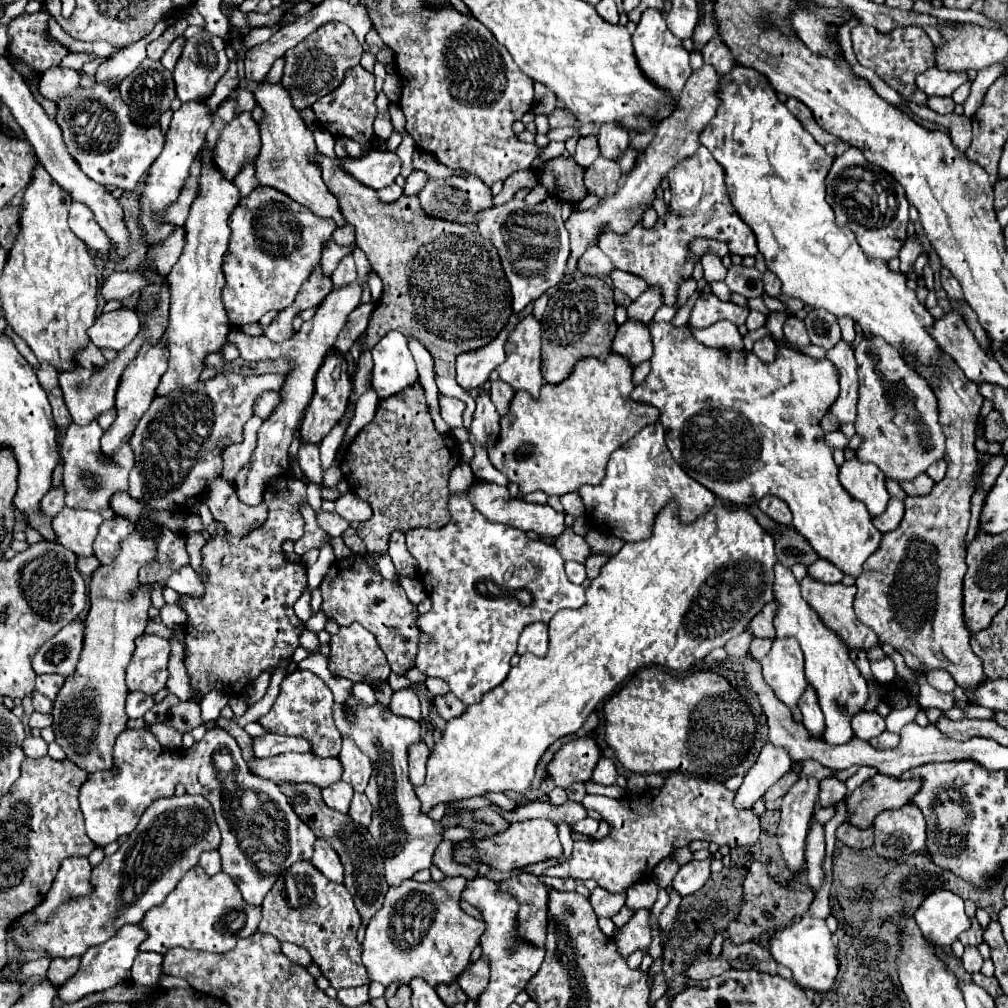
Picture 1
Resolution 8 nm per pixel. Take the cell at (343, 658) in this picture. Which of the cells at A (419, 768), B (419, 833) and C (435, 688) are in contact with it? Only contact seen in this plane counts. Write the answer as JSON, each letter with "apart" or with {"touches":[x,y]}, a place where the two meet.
{"A":"apart","B":{"touches":[345,677]},"C":"apart"}

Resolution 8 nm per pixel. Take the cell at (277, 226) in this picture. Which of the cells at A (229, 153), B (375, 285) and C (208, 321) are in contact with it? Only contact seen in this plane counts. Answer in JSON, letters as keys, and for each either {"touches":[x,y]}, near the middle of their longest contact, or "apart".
{"A":"apart","B":"apart","C":{"touches":[222,267]}}

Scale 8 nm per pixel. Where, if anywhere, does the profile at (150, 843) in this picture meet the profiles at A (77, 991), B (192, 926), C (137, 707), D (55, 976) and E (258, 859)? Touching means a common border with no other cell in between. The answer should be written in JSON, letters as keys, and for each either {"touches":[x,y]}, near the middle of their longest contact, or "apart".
{"A":{"touches":[111,936]},"B":{"touches":[169,893]},"C":"apart","D":{"touches":[66,957]},"E":{"touches":[213,813]}}

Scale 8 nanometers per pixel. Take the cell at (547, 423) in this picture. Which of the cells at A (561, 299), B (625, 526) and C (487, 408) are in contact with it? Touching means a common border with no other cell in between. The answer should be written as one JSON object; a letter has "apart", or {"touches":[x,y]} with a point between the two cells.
{"A":{"touches":[575,366]},"B":{"touches":[613,452]},"C":{"touches":[498,435]}}

